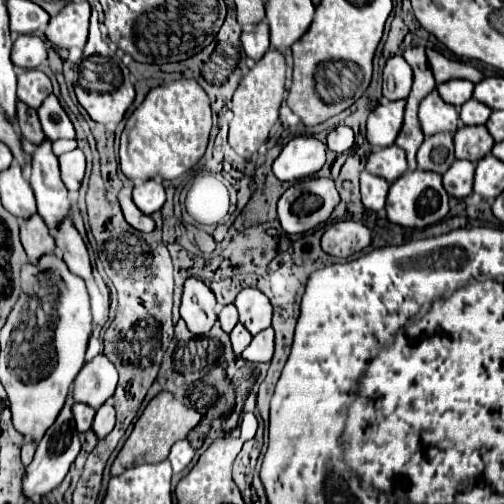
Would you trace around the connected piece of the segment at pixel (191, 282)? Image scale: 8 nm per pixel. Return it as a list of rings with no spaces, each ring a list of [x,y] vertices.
[[[194,277],[184,281],[180,315],[194,335],[206,335],[216,323],[216,297],[212,289]]]

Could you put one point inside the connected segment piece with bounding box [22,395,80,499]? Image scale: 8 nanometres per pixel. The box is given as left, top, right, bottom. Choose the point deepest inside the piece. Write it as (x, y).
(56, 452)

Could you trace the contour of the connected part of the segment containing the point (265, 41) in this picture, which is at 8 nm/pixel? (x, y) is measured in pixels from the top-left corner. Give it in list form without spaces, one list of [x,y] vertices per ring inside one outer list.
[[[260,21],[248,29],[242,31],[242,49],[245,55],[252,59],[262,59],[262,55],[270,49],[270,35],[268,35],[268,23]]]

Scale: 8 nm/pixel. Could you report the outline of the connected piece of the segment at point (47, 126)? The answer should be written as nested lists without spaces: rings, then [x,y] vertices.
[[[48,95],[48,99],[44,99],[44,103],[38,109],[38,117],[40,117],[42,129],[50,137],[50,141],[76,139],[74,125],[70,121],[70,117],[66,115],[66,111],[62,109],[56,95]]]

